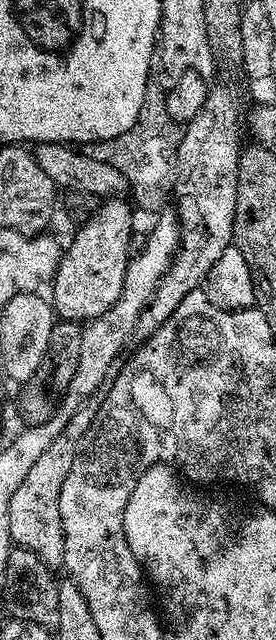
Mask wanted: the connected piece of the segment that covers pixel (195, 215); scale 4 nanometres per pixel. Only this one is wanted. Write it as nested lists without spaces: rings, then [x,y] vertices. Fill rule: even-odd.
[[[223,85],[208,88],[206,101],[198,113],[186,122],[183,143],[174,148],[174,170],[172,174],[173,210],[179,225],[179,248],[175,251],[169,270],[162,277],[151,302],[147,303],[132,336],[139,341],[148,339],[172,316],[173,310],[191,291],[196,291],[206,279],[209,269],[221,257],[225,249],[233,245],[233,214],[236,213],[237,169],[239,168],[240,146],[237,145],[237,115],[239,105],[232,91]]]

